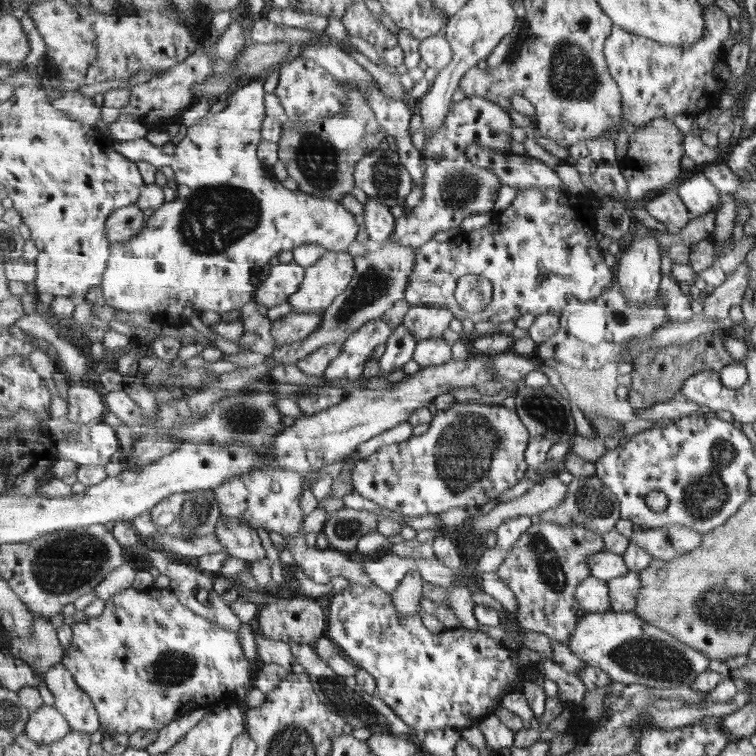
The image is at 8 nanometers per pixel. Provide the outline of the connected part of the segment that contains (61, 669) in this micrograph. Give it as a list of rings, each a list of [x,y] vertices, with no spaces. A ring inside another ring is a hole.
[[[57,664],[45,674],[44,680],[55,697],[55,707],[65,716],[73,731],[93,734],[102,730],[92,697],[77,684],[67,665]]]

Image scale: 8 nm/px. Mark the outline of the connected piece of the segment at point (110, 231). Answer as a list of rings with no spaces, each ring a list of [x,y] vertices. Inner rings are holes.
[[[139,205],[125,206],[115,210],[107,218],[107,237],[112,243],[128,241],[143,230],[147,220],[145,212]]]

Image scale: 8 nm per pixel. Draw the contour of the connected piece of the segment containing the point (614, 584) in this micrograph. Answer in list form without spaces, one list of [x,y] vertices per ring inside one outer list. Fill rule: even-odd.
[[[629,571],[625,576],[608,581],[609,593],[611,593],[611,610],[624,613],[635,610],[637,606],[637,594],[641,587],[639,573]]]

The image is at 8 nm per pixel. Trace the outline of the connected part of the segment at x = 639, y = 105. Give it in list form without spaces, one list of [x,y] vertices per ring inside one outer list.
[[[719,5],[705,7],[705,21],[707,30],[705,37],[697,42],[692,48],[680,48],[677,46],[663,45],[652,39],[645,38],[637,34],[631,34],[628,30],[614,25],[613,32],[606,42],[605,55],[613,78],[620,86],[623,98],[623,115],[632,126],[643,127],[650,123],[655,117],[665,116],[673,120],[677,114],[687,114],[695,116],[699,111],[710,110],[719,107],[718,91],[719,86],[723,86],[723,81],[716,76],[724,66],[725,54],[723,44],[731,36],[731,26],[729,26],[731,16]]]

